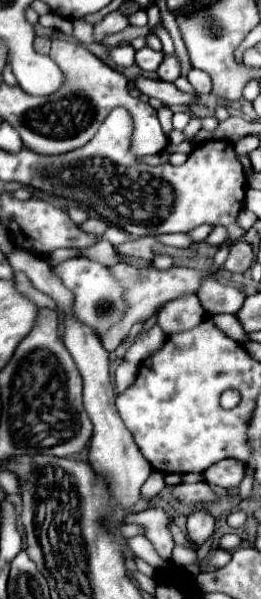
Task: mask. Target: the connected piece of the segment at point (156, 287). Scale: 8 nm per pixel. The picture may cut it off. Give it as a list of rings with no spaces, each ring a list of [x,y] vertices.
[[[119,263],[115,267],[111,267],[113,275],[119,279],[119,283],[123,285],[125,289],[125,299],[129,303],[129,311],[125,313],[125,319],[113,327],[111,331],[107,331],[107,335],[101,337],[103,341],[103,347],[107,351],[113,351],[119,347],[119,343],[123,341],[123,337],[129,333],[129,329],[137,323],[137,321],[145,321],[149,319],[159,305],[171,301],[171,299],[177,299],[177,297],[183,297],[183,295],[189,295],[189,293],[197,293],[199,285],[201,285],[201,279],[207,275],[207,271],[195,271],[195,269],[187,269],[187,267],[173,267],[169,271],[159,271],[155,267],[149,267],[149,269],[135,269],[127,263]]]

